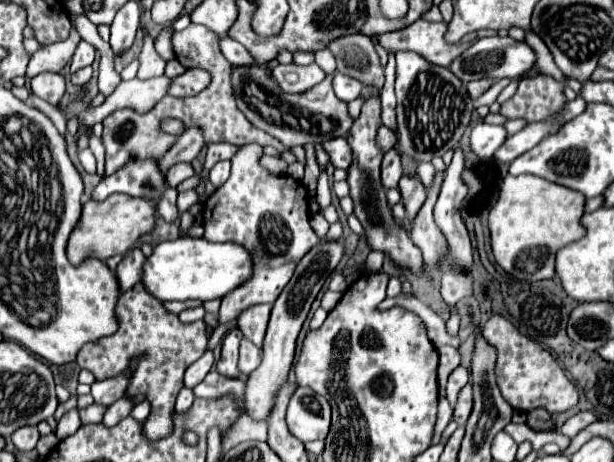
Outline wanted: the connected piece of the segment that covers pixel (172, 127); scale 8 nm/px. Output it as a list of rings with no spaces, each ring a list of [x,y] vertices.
[[[163,119],[161,121],[161,131],[169,133],[169,135],[181,135],[185,131],[185,125],[181,119]]]

